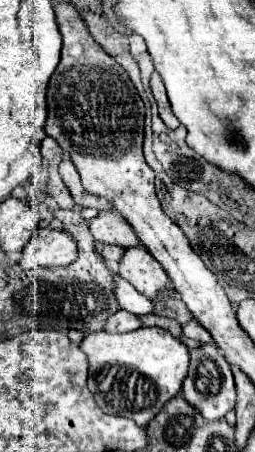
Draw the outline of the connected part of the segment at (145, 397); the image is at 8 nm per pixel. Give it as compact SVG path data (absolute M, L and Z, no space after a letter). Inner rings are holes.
M138 328L126 334L108 334L104 330L90 332L80 342L90 360L88 388L96 404L106 414L132 418L138 426L146 426L160 408L178 394L188 372L188 348L164 328Z

